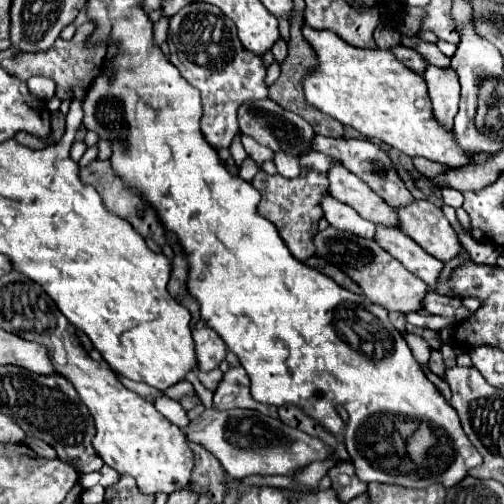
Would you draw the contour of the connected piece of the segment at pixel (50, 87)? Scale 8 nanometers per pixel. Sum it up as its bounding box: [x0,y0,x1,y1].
[27,77,55,101]

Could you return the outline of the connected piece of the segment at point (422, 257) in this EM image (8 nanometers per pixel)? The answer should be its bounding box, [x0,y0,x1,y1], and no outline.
[375,225,443,289]

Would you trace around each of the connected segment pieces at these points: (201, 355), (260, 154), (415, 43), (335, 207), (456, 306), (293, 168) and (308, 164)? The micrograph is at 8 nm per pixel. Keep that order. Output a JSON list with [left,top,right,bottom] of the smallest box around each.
[[193,321,227,371],[241,135,273,167],[401,37,449,67],[321,195,375,239],[423,291,471,321],[275,153,299,177],[299,151,333,173]]

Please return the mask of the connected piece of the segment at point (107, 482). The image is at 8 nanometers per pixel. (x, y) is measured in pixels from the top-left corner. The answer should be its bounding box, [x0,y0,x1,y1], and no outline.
[99,465,119,487]

